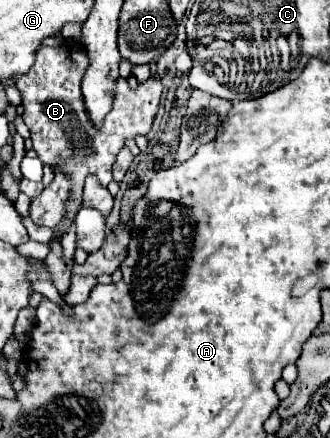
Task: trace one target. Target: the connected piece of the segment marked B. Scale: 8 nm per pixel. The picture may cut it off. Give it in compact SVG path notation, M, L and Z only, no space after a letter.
M66 39L64 47L40 47L32 71L16 79L16 87L22 93L22 119L32 133L30 139L34 143L34 151L38 153L42 163L60 167L72 181L72 195L66 203L66 219L56 227L54 237L62 237L68 231L76 211L82 207L82 187L86 175L94 173L98 175L100 183L108 185L112 181L114 159L124 147L124 141L134 139L136 135L146 135L150 131L162 93L162 83L158 77L150 77L136 91L128 87L126 79L118 79L114 107L106 115L104 125L98 129L90 123L82 103L80 81L86 67L86 51L76 45L76 41Z

